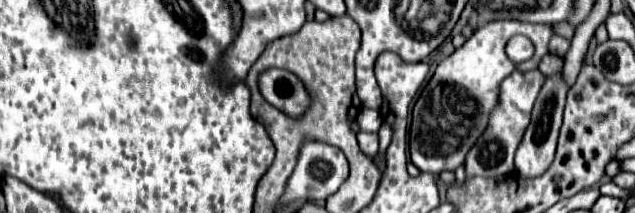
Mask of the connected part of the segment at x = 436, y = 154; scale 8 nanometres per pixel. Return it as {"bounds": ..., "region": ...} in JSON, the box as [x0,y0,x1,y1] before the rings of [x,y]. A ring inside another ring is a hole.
{"bounds":[410,19,556,175],"region":[[[518,19],[490,21],[482,27],[478,27],[474,31],[474,35],[460,49],[456,49],[450,57],[442,59],[436,67],[436,73],[432,75],[428,85],[422,89],[418,101],[412,109],[412,135],[410,135],[410,159],[412,159],[412,163],[420,171],[434,173],[434,175],[440,175],[442,171],[456,171],[460,165],[464,165],[466,153],[470,151],[470,147],[474,147],[478,137],[484,135],[486,125],[488,125],[488,115],[498,105],[498,85],[502,83],[502,79],[506,79],[506,75],[510,75],[514,69],[522,69],[522,71],[538,69],[540,59],[544,55],[548,55],[548,43],[554,35],[556,33],[554,33],[552,25],[522,23]],[[514,35],[526,35],[534,43],[534,55],[520,65],[514,65],[504,53],[504,47],[506,47],[508,39],[514,37]]]}

